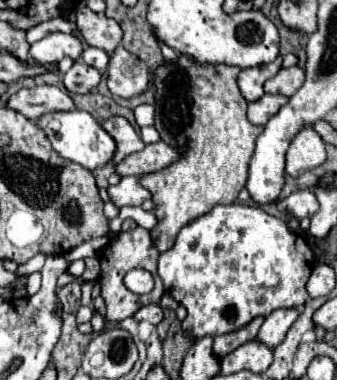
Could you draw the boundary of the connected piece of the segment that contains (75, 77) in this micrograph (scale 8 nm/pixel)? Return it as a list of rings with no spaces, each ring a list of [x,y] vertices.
[[[77,60],[69,72],[65,74],[63,78],[63,84],[69,92],[75,92],[75,94],[87,94],[91,92],[101,80],[101,72],[93,66],[85,66],[85,62]]]

